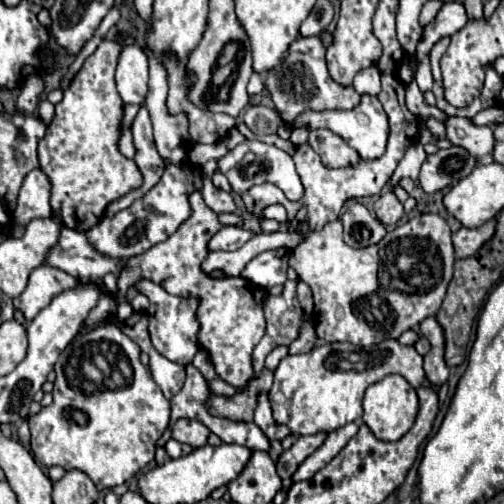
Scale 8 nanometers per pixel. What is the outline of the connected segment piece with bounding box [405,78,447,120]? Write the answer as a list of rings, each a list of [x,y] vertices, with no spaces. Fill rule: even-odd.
[[[411,78],[411,82],[405,86],[405,104],[409,108],[409,112],[413,112],[417,118],[421,120],[427,120],[429,116],[435,116],[437,120],[445,120],[445,112],[441,112],[439,108],[435,106],[429,106],[423,102],[423,94],[421,90],[417,88],[417,82]]]

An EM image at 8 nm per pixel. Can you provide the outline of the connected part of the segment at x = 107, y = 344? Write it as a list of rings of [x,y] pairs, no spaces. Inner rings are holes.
[[[107,322],[107,324],[103,324],[103,326],[99,326],[99,328],[91,330],[91,332],[87,332],[83,336],[75,338],[69,344],[69,348],[65,348],[61,352],[61,356],[59,356],[59,360],[55,364],[55,374],[57,374],[57,378],[55,378],[55,384],[53,384],[53,402],[49,406],[41,408],[37,414],[33,414],[33,416],[27,418],[29,430],[31,430],[31,454],[33,454],[33,458],[35,458],[37,464],[41,464],[43,468],[49,468],[49,466],[57,464],[57,466],[63,466],[65,470],[81,470],[81,472],[85,472],[93,480],[93,484],[97,486],[97,490],[103,492],[103,490],[109,490],[109,488],[113,488],[117,484],[127,482],[141,468],[145,468],[149,462],[153,462],[153,458],[155,458],[155,442],[161,438],[161,434],[165,432],[165,428],[169,424],[169,414],[171,414],[169,400],[163,396],[161,388],[151,380],[147,368],[141,364],[141,360],[139,360],[139,346],[129,336],[125,336],[117,324]]]

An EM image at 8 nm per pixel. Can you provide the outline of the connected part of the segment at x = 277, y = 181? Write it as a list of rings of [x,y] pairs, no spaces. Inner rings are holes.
[[[245,140],[239,146],[235,146],[233,150],[229,150],[217,164],[237,194],[243,194],[245,190],[249,190],[255,184],[271,182],[271,184],[279,186],[285,192],[285,196],[293,202],[301,200],[301,196],[303,196],[303,184],[295,172],[293,158],[273,144],[265,144],[265,142],[257,142],[257,140]]]

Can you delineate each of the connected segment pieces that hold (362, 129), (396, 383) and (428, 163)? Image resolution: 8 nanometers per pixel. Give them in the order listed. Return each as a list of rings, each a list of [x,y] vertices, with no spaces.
[[[361,96],[361,102],[357,104],[357,108],[351,108],[351,110],[321,110],[321,112],[309,110],[309,112],[303,112],[301,116],[297,116],[295,126],[307,128],[307,130],[329,128],[331,132],[341,136],[353,150],[357,150],[363,160],[379,158],[385,152],[387,134],[389,134],[387,116],[381,108],[381,102],[375,96]]]
[[[393,374],[393,376],[385,376],[381,382],[369,386],[365,390],[363,416],[361,418],[379,440],[395,442],[401,436],[405,436],[405,432],[409,432],[409,428],[415,422],[417,410],[419,410],[419,400],[417,400],[415,388],[405,378]]]
[[[445,148],[427,156],[419,170],[419,184],[427,194],[443,190],[457,184],[461,178],[469,176],[477,166],[477,160],[465,152],[465,148]]]

